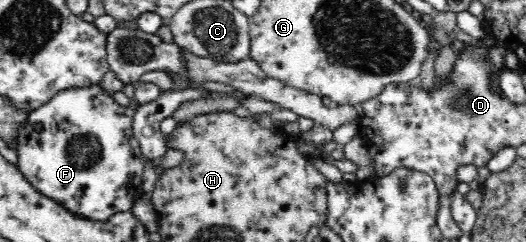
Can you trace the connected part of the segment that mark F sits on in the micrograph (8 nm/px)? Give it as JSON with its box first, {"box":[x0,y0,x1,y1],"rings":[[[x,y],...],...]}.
{"box":[17,82,147,221],"rings":[[[101,82],[95,83],[95,85],[73,85],[67,87],[67,89],[61,89],[57,95],[54,95],[49,101],[46,101],[43,105],[36,107],[32,111],[31,122],[32,127],[27,129],[28,131],[24,136],[24,141],[20,145],[20,151],[17,151],[17,166],[25,174],[25,177],[28,177],[29,181],[32,181],[33,185],[37,186],[37,189],[40,189],[43,193],[47,193],[49,197],[56,198],[57,201],[63,201],[65,206],[68,206],[69,209],[76,210],[77,213],[88,214],[89,217],[103,221],[103,219],[109,219],[113,213],[133,207],[135,200],[144,195],[144,177],[142,173],[147,157],[141,151],[140,143],[134,131],[134,110],[129,105],[117,103],[111,92],[105,89]]]}

